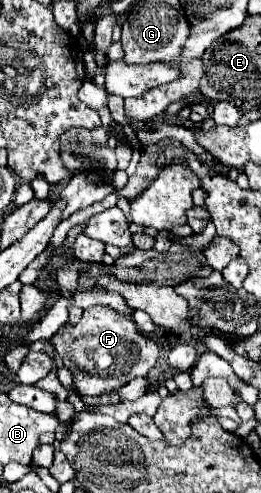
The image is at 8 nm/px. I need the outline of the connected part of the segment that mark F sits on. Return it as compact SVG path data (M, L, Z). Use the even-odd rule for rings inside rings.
M103 306L85 308L81 320L75 326L63 326L51 342L63 358L65 368L75 376L75 390L83 396L97 396L123 386L129 380L147 376L159 358L159 346L155 340L141 334L129 316Z

